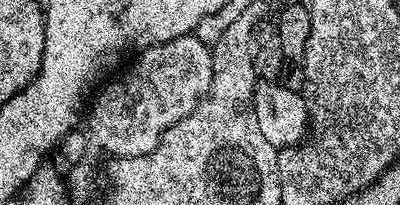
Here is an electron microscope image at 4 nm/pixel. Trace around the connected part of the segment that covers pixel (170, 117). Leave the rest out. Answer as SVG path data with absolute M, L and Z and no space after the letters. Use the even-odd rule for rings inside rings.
M194 35L141 49L135 57L136 62L117 81L110 82L91 98L86 113L86 129L91 140L95 144L97 141L112 159L154 151L164 132L186 119L210 91L212 51Z

